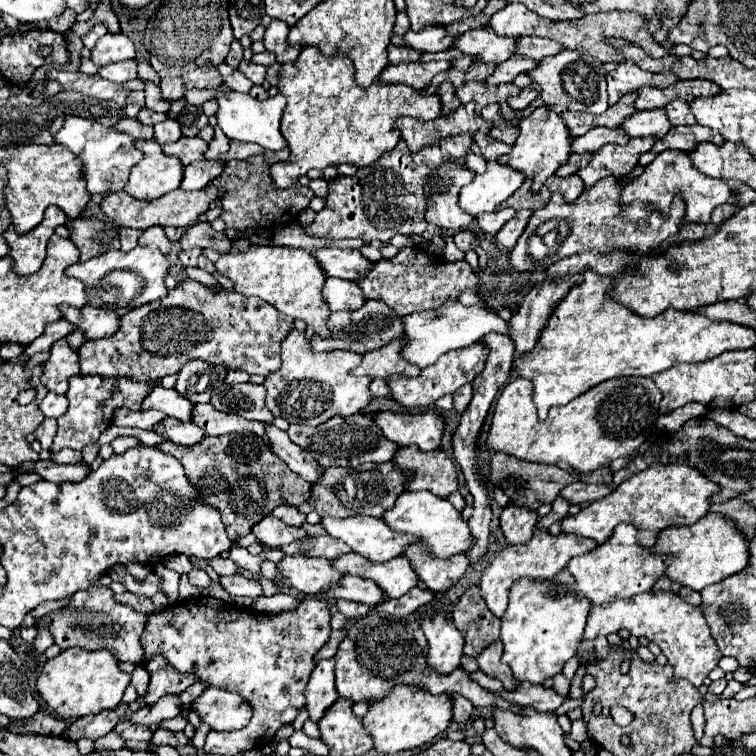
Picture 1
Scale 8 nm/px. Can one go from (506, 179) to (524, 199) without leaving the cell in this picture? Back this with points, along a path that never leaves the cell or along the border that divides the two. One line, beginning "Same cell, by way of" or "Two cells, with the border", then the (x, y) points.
Two cells, with the border (494, 211), (520, 188), (525, 179)

